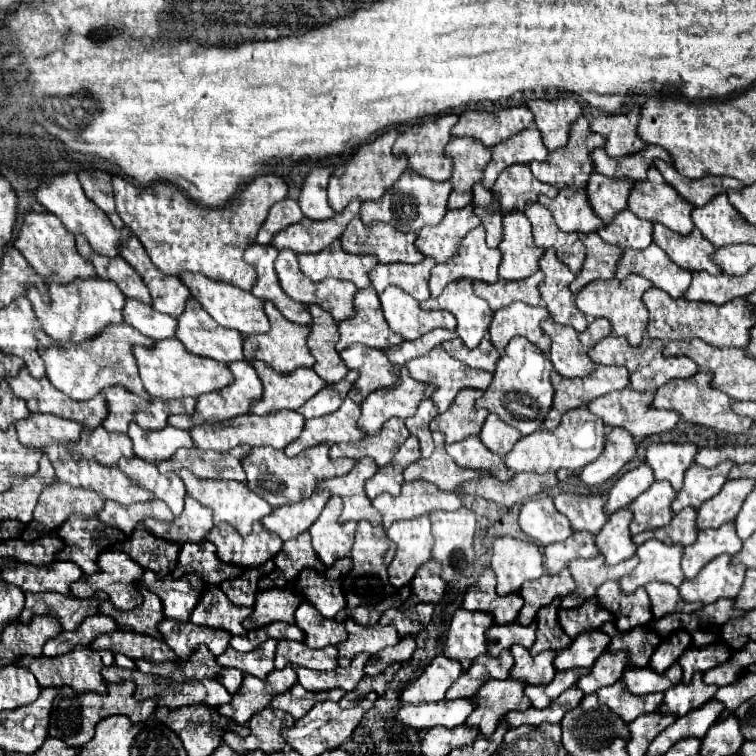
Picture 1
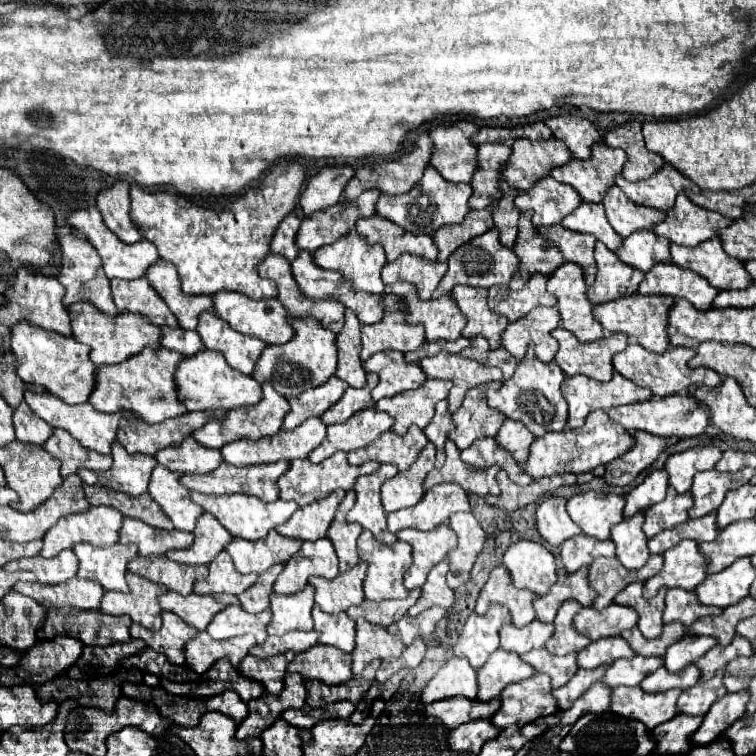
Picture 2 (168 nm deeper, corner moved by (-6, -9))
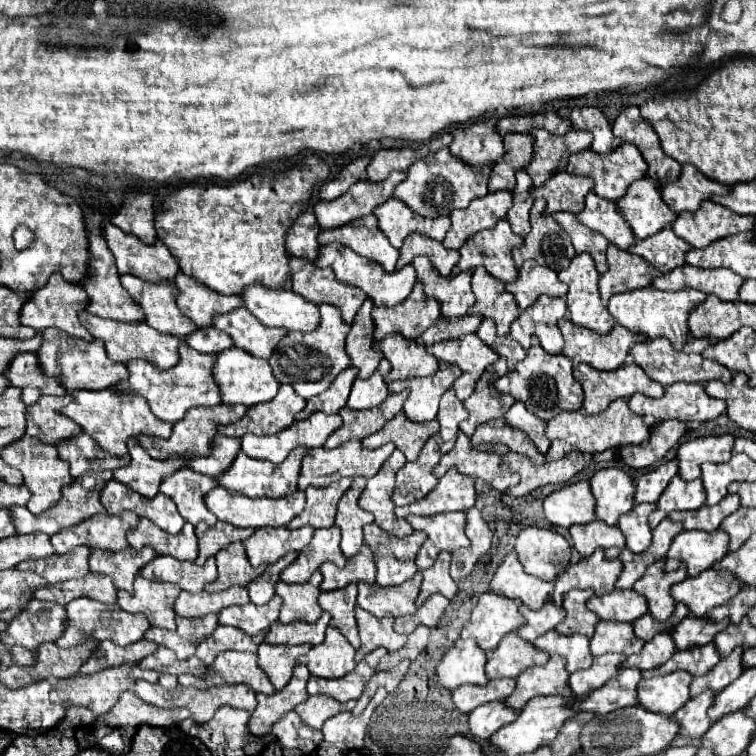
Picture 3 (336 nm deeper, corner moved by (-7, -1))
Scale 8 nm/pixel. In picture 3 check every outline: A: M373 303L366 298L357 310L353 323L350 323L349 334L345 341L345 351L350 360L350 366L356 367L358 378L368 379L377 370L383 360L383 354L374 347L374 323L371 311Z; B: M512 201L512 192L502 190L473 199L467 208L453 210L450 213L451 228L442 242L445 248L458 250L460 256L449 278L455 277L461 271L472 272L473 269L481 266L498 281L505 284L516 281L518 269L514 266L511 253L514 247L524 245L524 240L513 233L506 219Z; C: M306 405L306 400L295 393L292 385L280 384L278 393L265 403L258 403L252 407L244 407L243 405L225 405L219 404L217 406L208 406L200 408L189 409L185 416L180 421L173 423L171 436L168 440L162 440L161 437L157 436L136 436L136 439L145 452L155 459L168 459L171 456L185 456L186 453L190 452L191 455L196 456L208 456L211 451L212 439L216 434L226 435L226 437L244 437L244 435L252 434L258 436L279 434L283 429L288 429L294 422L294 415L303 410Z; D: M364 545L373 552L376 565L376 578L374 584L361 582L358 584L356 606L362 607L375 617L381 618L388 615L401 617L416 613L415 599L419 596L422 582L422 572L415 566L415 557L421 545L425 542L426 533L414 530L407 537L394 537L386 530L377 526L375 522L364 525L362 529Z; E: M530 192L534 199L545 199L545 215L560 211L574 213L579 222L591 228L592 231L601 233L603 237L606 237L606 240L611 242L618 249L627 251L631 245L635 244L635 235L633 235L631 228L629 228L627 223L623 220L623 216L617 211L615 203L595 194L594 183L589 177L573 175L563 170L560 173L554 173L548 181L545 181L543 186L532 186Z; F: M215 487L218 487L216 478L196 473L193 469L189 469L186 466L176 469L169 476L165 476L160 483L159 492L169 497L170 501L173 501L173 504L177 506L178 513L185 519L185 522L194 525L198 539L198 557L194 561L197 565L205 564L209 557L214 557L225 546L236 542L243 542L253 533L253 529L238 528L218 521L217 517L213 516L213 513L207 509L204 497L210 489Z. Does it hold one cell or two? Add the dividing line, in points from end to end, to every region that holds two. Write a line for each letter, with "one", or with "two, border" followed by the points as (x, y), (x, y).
A: one
B: two, border (505, 218), (502, 218), (490, 228), (472, 234), (458, 250)
C: two, border (248, 408), (239, 419), (227, 424), (222, 423), (217, 428), (218, 433)
D: two, border (417, 572), (399, 584), (389, 586), (374, 584)
E: two, border (593, 190), (584, 197), (583, 206), (576, 214)
F: two, border (217, 521), (210, 525), (200, 521), (194, 526)

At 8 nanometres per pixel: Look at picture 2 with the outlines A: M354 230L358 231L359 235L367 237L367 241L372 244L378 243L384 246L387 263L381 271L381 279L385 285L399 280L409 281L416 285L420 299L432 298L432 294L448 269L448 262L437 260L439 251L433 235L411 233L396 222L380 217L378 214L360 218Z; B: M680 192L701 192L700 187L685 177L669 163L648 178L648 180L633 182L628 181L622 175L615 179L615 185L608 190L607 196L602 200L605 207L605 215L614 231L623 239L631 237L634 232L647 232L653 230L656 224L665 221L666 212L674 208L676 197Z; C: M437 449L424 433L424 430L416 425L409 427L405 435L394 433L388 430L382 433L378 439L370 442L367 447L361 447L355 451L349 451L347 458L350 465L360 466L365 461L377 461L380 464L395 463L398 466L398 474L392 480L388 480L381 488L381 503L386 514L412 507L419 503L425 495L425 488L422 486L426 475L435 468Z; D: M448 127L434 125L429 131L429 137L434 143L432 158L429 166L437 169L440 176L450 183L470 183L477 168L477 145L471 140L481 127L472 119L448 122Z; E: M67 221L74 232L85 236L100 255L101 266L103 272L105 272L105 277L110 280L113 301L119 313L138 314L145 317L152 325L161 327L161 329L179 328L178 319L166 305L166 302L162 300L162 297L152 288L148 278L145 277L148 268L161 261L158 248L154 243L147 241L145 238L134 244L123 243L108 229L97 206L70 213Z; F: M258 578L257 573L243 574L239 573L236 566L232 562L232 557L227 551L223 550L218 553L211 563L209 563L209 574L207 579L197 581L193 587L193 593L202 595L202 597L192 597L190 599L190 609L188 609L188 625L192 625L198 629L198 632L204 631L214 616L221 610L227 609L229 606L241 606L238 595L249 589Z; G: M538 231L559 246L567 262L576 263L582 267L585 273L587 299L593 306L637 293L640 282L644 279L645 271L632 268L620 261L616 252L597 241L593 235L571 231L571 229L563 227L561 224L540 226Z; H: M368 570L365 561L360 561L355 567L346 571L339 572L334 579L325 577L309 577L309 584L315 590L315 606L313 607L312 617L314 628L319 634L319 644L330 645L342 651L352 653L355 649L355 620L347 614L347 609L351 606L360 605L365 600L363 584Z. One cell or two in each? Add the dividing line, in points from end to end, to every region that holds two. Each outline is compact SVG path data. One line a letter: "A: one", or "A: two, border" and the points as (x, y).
A: two, border (436, 260), (420, 256), (417, 253), (404, 252), (387, 262)
B: two, border (615, 185), (634, 202), (652, 206), (665, 212)
C: two, border (428, 441), (415, 460), (407, 468), (399, 471)
D: one
E: two, border (144, 277), (131, 279), (115, 278), (110, 280)
F: two, border (202, 595), (204, 593), (233, 593), (237, 595)
G: two, border (597, 241), (593, 250), (596, 263), (595, 279), (587, 288)
H: two, border (315, 604), (326, 612), (346, 612)

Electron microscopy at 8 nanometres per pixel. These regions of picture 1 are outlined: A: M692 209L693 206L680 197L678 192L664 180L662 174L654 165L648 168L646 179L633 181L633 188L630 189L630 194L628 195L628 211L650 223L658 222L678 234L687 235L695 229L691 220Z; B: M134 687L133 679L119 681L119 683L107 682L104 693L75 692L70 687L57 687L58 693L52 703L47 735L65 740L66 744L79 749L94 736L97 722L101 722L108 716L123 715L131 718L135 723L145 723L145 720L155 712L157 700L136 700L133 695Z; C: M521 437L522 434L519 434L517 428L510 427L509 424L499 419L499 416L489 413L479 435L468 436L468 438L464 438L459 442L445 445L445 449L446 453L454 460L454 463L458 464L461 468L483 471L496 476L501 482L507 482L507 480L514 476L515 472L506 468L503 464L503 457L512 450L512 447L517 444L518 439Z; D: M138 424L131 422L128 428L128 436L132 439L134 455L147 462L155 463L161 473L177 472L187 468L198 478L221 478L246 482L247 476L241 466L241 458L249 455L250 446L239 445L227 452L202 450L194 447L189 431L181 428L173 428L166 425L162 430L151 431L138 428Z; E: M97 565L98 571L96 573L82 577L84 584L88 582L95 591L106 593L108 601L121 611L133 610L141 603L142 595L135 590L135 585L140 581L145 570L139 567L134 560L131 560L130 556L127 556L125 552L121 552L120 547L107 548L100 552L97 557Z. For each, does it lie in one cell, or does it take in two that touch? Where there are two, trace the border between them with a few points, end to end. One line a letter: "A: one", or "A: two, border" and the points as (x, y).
A: one
B: one
C: two, border (479, 435), (478, 438), (490, 450), (502, 457)
D: two, border (193, 447), (180, 447), (169, 457), (154, 462)
E: one

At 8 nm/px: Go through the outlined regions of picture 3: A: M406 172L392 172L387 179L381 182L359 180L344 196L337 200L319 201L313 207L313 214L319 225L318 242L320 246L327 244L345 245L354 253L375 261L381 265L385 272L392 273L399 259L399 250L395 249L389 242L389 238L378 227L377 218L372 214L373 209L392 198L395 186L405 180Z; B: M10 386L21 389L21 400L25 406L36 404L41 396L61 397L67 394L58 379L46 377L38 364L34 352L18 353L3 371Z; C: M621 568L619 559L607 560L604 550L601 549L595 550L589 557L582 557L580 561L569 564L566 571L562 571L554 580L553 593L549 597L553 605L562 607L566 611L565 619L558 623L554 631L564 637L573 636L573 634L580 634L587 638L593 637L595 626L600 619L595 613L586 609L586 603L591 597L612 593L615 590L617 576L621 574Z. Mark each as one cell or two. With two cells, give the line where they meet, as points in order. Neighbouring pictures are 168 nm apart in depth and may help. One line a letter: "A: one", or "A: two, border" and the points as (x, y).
A: two, border (371, 214), (361, 216), (340, 226), (320, 231)
B: one
C: two, border (594, 595), (589, 587), (571, 588), (563, 595), (562, 606)

